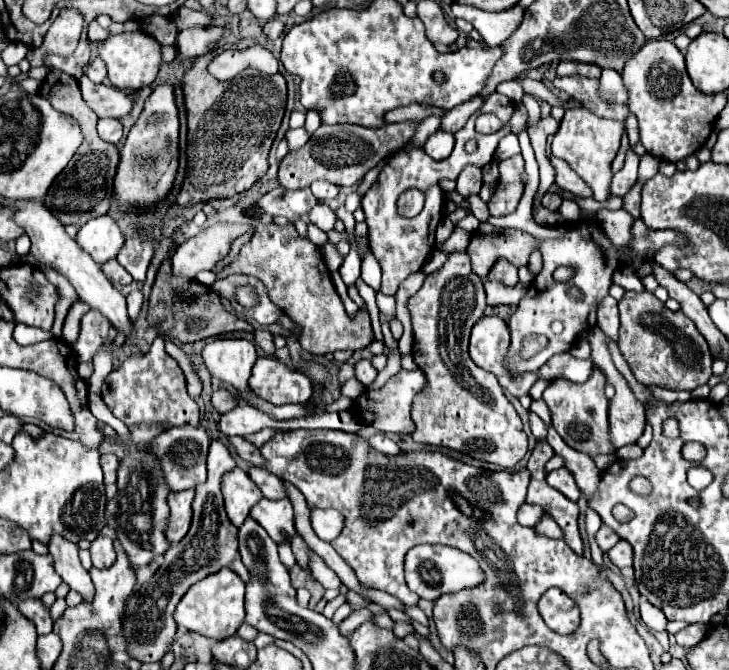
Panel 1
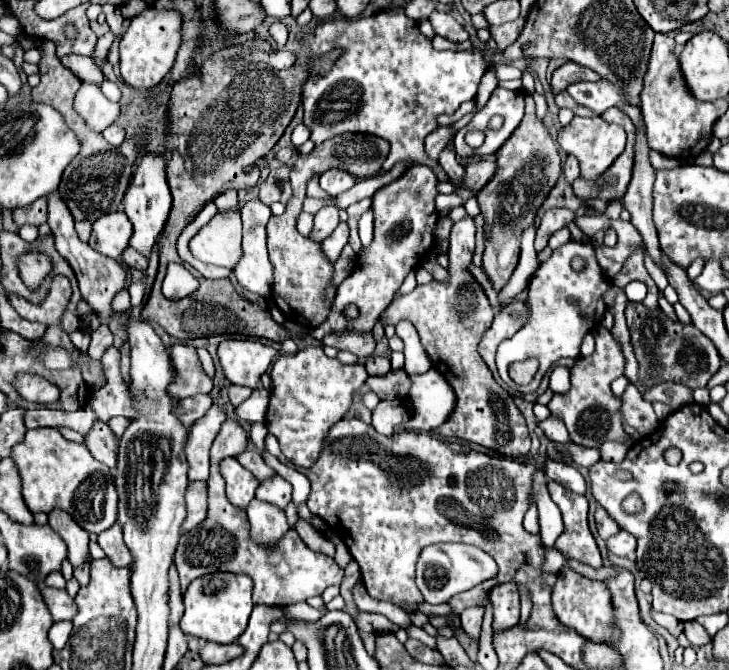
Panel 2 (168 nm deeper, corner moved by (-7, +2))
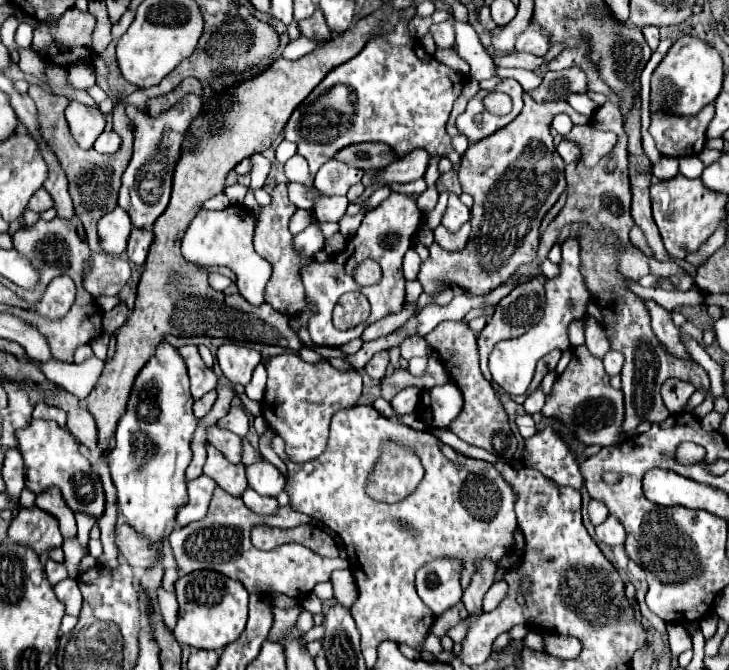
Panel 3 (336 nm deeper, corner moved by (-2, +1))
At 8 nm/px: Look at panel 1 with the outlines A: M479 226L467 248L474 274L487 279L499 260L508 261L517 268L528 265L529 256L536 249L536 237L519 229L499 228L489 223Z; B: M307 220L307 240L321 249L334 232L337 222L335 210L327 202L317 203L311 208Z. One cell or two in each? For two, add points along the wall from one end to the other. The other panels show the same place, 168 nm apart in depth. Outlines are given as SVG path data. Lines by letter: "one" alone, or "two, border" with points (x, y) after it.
A: one
B: two, border (308, 222), (314, 223), (320, 229), (330, 234)

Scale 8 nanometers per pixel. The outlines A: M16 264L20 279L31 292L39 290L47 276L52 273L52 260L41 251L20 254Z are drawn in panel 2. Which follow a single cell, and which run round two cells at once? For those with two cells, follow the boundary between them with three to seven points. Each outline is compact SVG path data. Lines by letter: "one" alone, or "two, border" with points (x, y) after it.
A: one

